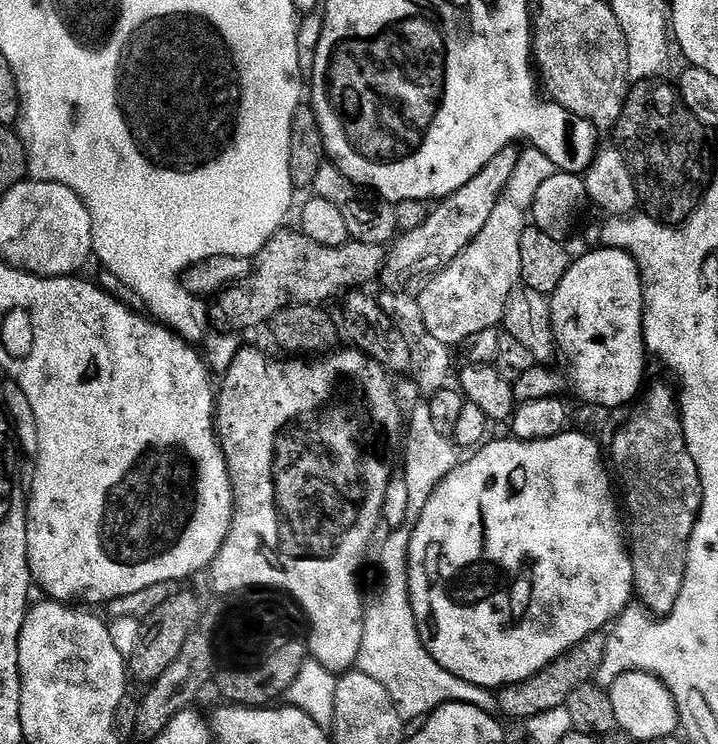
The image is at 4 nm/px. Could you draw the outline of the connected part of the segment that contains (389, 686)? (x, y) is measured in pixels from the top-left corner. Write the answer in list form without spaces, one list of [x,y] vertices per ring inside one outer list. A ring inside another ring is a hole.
[[[394,534],[386,539],[382,546],[380,554],[380,568],[384,580],[382,594],[380,600],[365,611],[363,638],[356,661],[357,669],[375,681],[380,681],[386,692],[396,696],[402,692],[402,698],[406,692],[406,704],[400,706],[398,712],[411,722],[419,721],[423,716],[429,715],[434,708],[454,701],[476,705],[483,712],[495,713],[499,709],[499,699],[491,689],[480,688],[476,684],[467,683],[457,676],[450,675],[434,662],[425,647],[408,593],[408,541],[407,537],[402,538]],[[410,677],[414,677],[416,682],[410,682]],[[422,690],[425,690],[426,696],[420,696]]]

